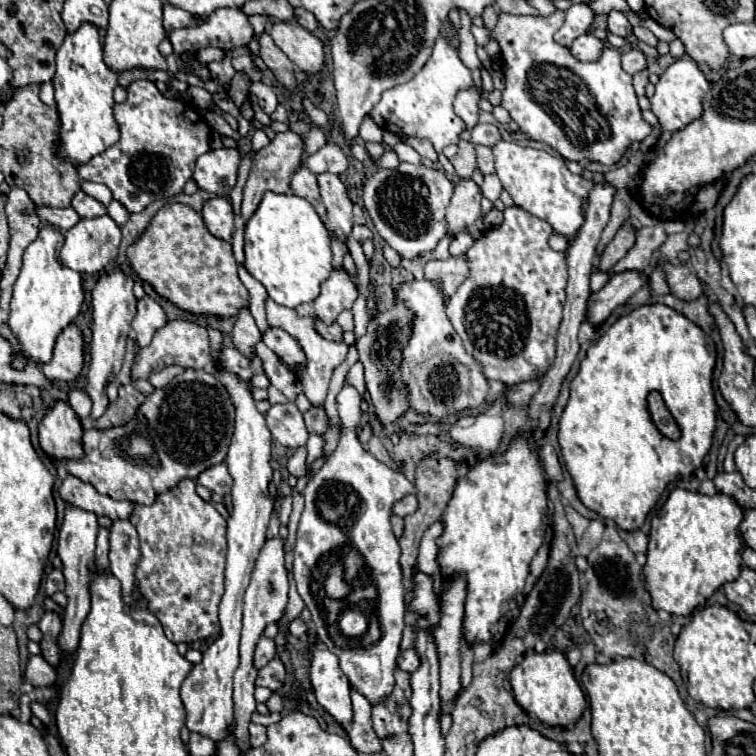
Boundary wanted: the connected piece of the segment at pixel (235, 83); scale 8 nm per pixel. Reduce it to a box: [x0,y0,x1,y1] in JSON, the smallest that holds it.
[228,71,248,107]

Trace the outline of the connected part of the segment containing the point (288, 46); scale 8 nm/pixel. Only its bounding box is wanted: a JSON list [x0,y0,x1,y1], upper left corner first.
[270,21,324,75]

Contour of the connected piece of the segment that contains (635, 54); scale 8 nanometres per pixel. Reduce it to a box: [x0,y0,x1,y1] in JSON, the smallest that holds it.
[622,49,646,75]

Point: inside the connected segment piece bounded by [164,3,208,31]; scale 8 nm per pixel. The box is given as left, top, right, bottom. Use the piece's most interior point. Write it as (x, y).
(174, 18)

